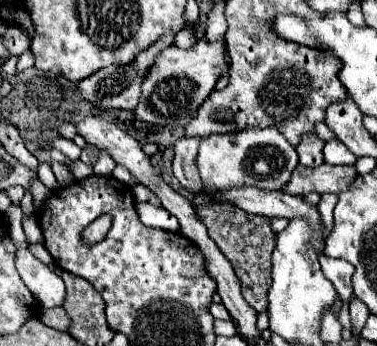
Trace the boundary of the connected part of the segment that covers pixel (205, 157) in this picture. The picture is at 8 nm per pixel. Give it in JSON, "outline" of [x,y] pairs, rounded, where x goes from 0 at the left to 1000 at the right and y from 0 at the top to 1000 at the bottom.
{"outline":[[[727,364],[716,370],[653,370],[610,387],[541,393],[525,434],[525,486],[536,514],[536,561],[568,566],[578,549],[615,538],[679,538],[706,549],[743,549],[775,491],[790,480],[790,439]]]}

